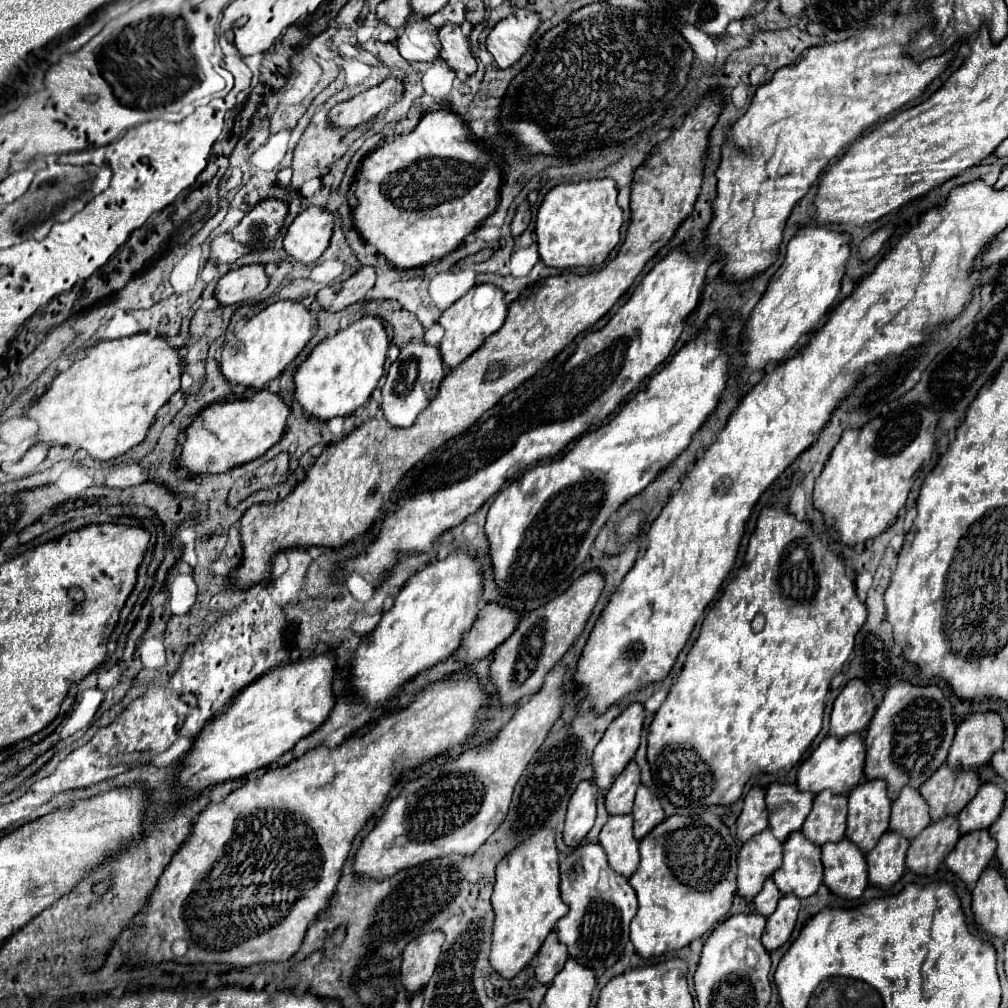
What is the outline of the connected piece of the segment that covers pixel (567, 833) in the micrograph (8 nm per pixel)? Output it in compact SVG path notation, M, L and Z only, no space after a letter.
M580 782L576 792L568 802L566 826L564 826L564 844L580 846L596 820L596 788L592 782Z

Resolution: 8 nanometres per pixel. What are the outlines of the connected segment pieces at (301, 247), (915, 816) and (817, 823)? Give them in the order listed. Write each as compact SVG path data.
M308 206L290 224L284 236L284 250L302 264L314 264L328 248L332 230L332 212L320 206Z
M904 786L900 796L892 804L892 816L890 816L888 830L904 834L904 838L912 840L930 822L932 820L928 814L928 804L920 796L920 792L914 790L912 786Z
M828 790L814 796L814 806L802 826L802 834L816 846L840 842L846 832L846 796L834 796Z

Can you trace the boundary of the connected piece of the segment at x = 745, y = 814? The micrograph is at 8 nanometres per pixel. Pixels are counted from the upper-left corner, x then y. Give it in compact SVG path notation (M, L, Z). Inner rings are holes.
M756 786L744 798L742 814L736 820L736 836L746 842L764 828L768 828L768 810L764 802L764 790Z

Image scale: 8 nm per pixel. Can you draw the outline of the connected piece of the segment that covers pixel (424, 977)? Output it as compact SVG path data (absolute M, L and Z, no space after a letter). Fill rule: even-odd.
M432 930L432 932L426 932L426 934L414 938L404 948L400 976L402 976L404 988L408 990L410 998L416 992L424 990L424 986L432 978L438 958L440 958L442 942L444 942L444 934L440 930Z

